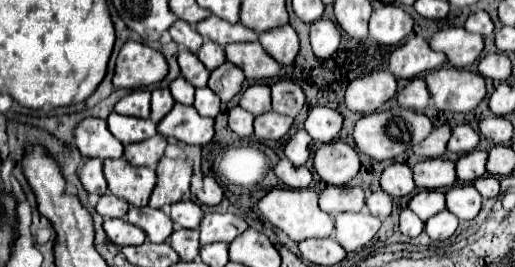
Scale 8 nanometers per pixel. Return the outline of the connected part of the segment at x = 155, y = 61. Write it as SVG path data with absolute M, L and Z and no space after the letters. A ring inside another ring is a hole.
M125 42L117 56L113 86L141 88L159 84L167 76L167 62L163 54L141 42Z

